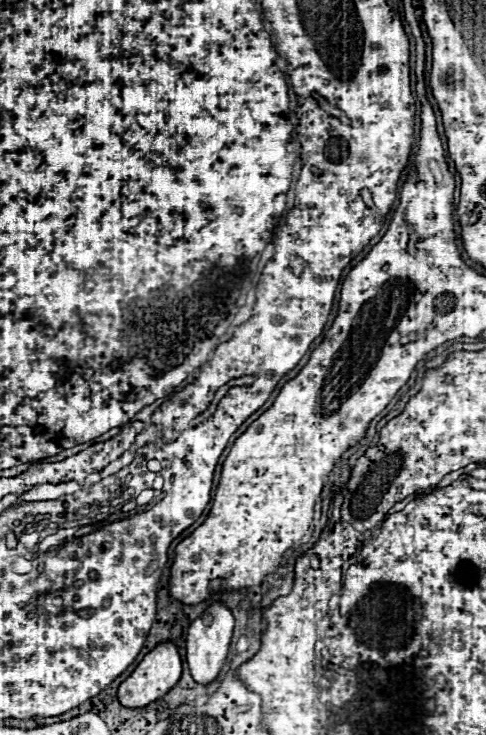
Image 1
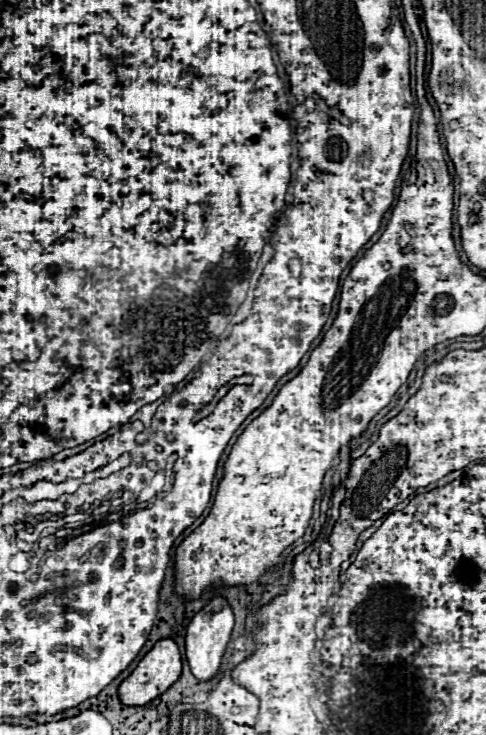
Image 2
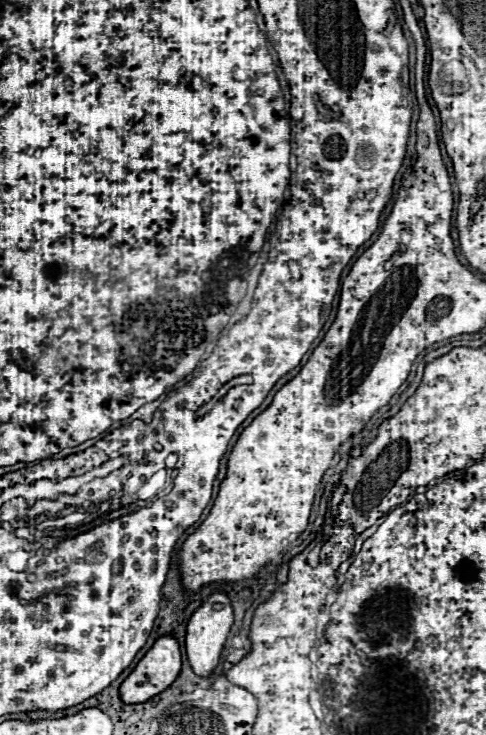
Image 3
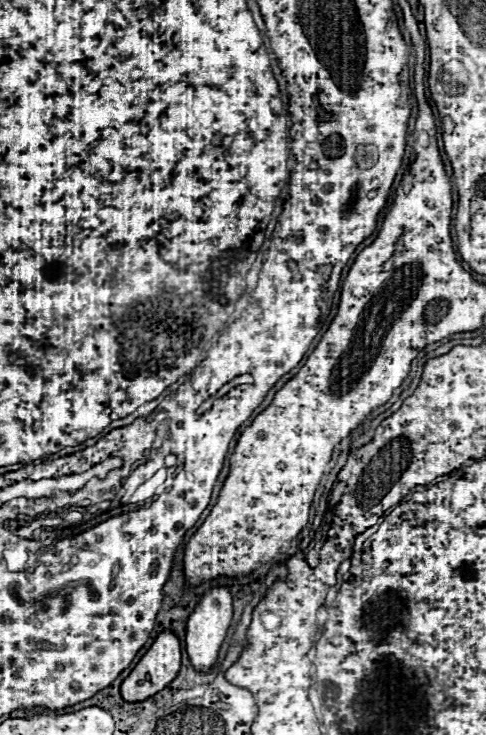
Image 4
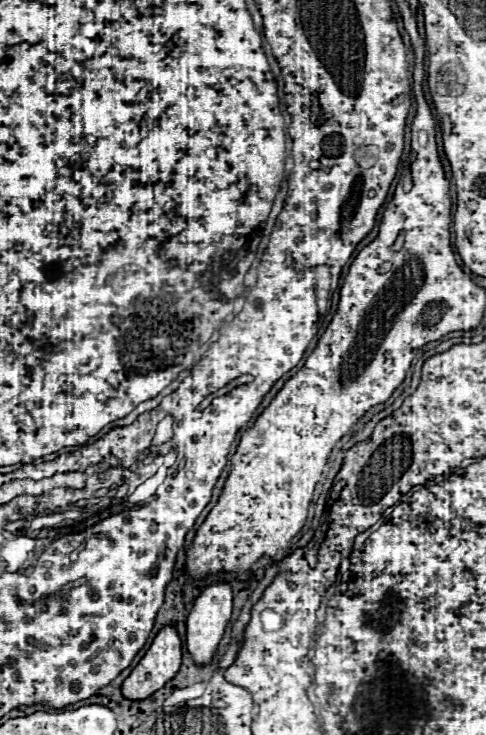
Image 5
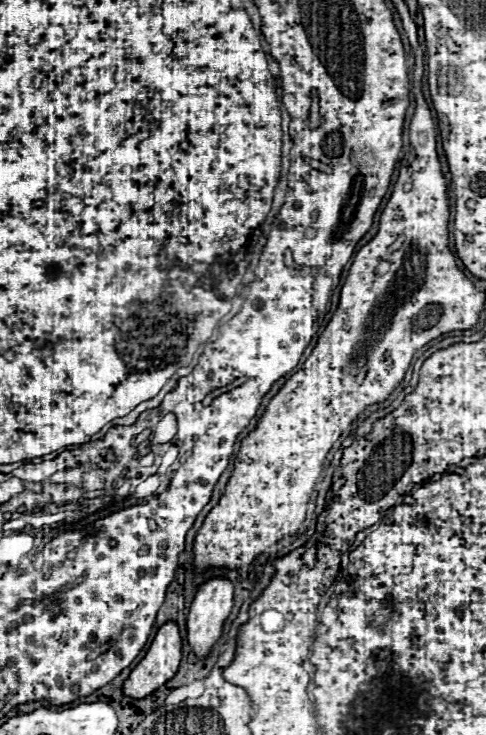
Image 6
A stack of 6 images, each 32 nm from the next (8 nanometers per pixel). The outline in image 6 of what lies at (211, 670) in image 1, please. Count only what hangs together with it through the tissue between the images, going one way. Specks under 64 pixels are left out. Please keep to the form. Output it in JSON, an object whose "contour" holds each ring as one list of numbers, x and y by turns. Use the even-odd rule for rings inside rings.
{"contour":[[216,576,198,586,188,614,188,642,192,652,204,658,222,634,224,620,234,604,234,584]]}

